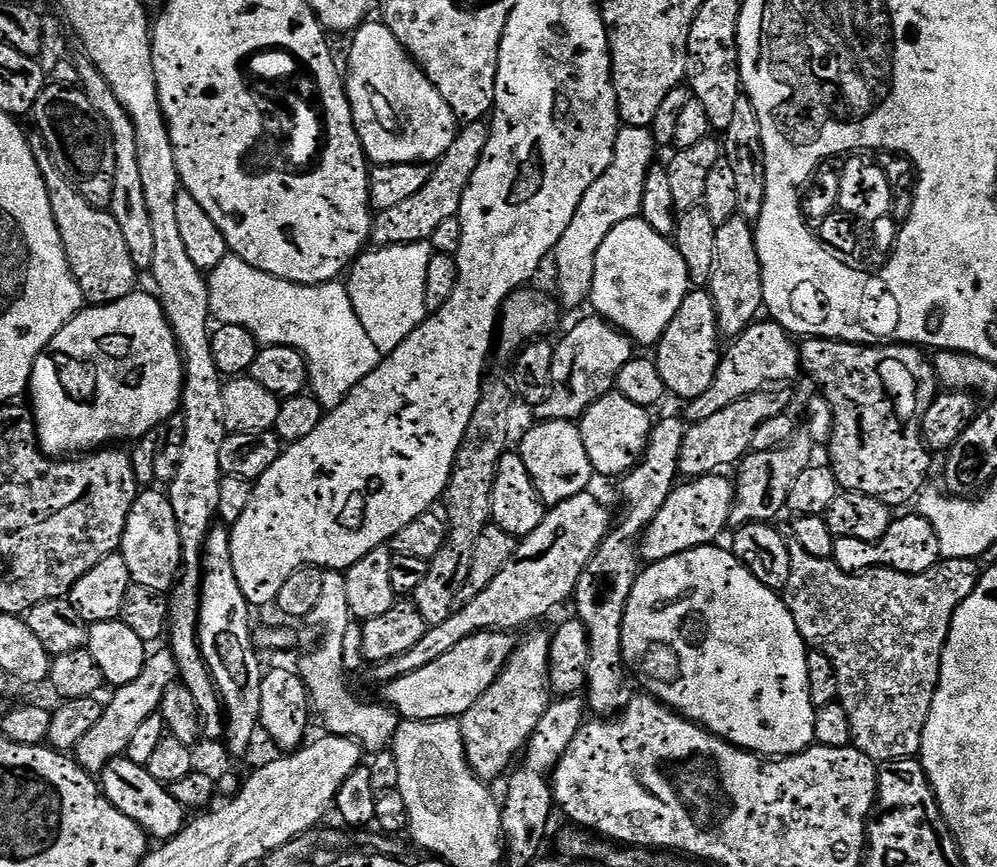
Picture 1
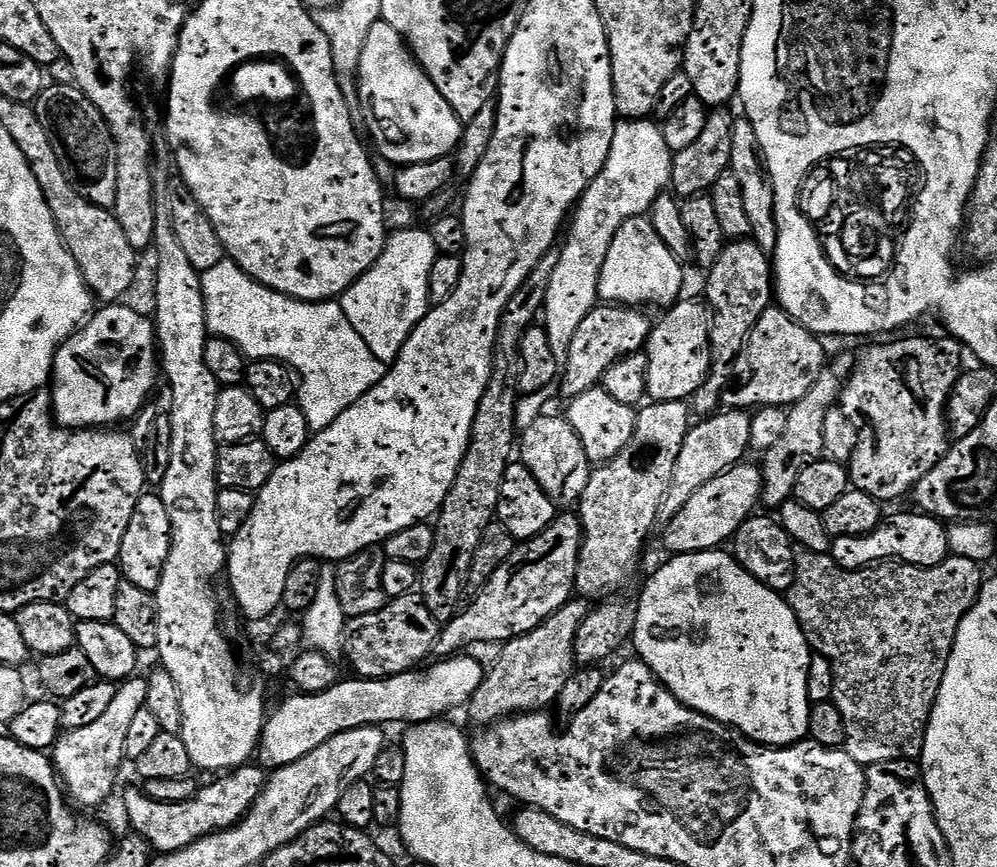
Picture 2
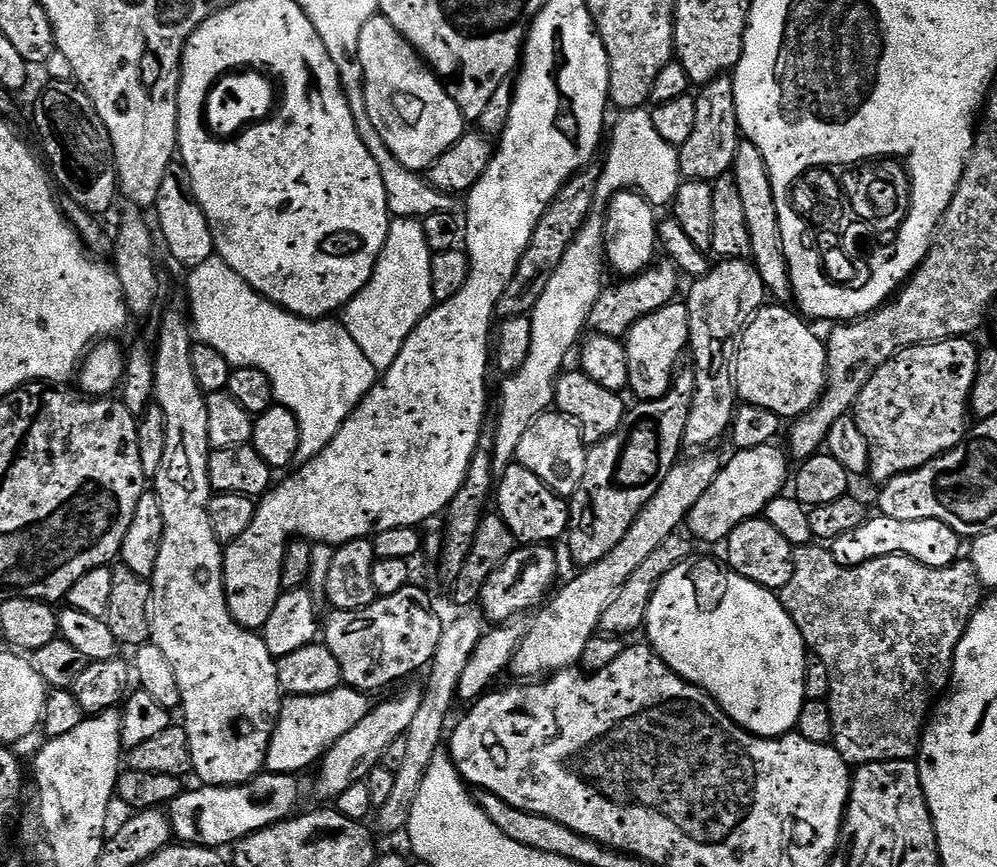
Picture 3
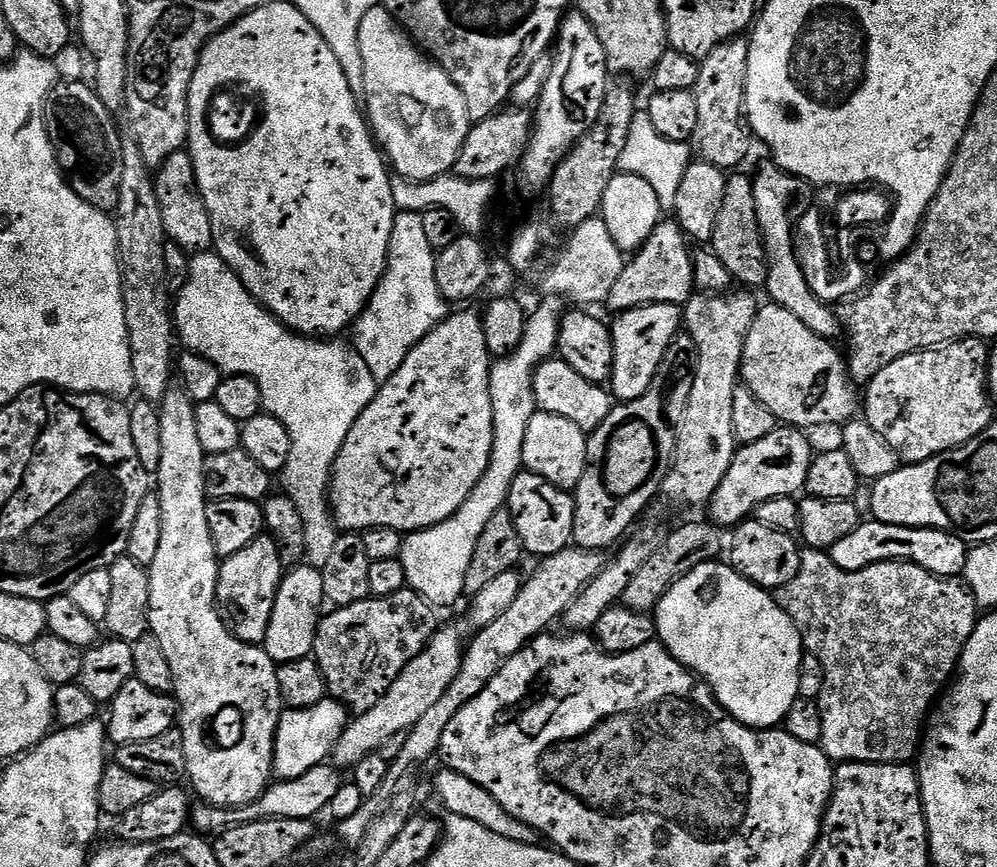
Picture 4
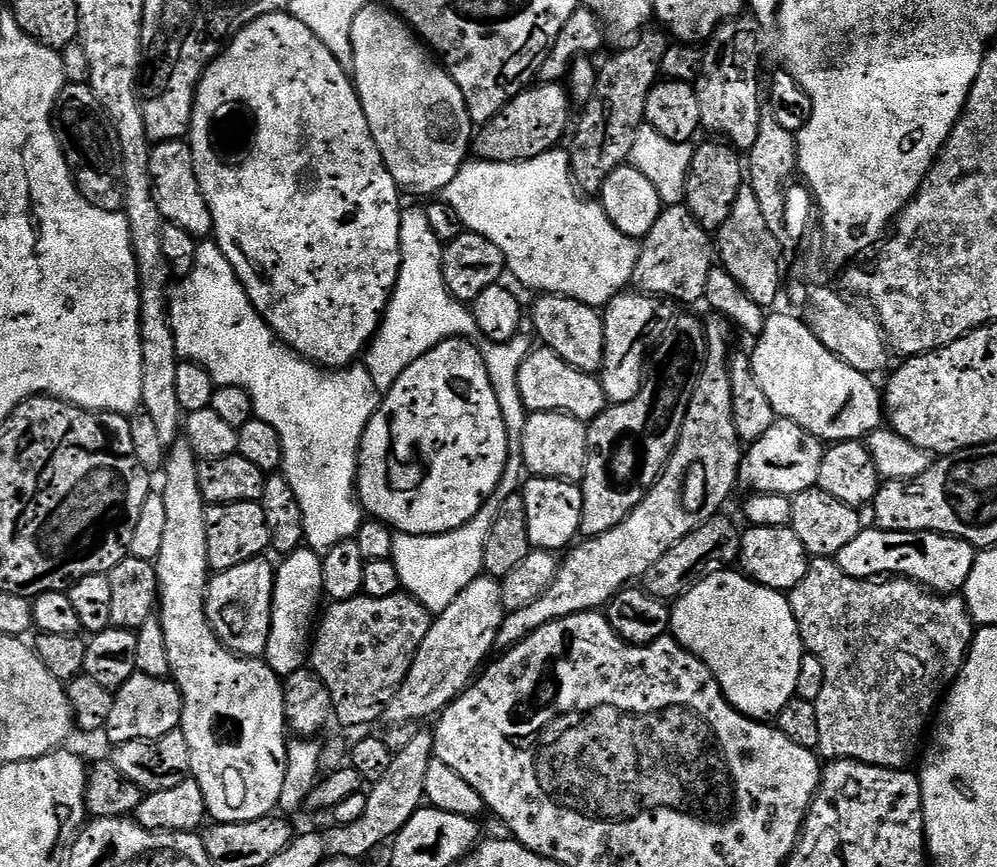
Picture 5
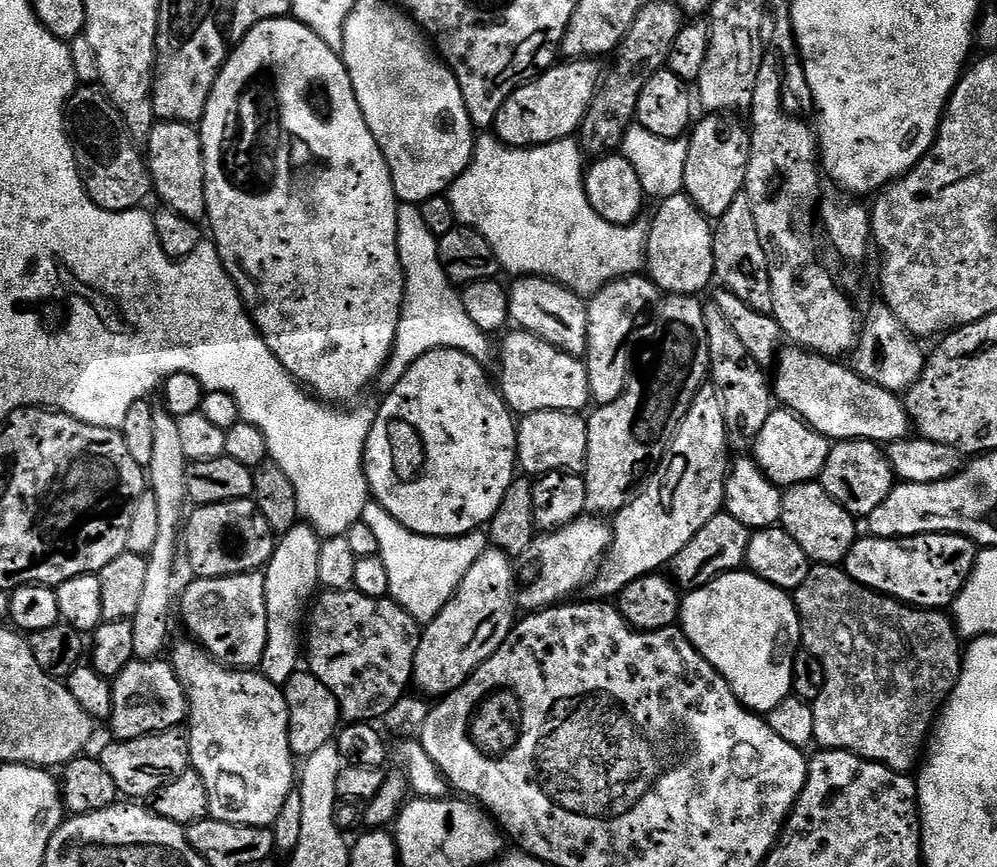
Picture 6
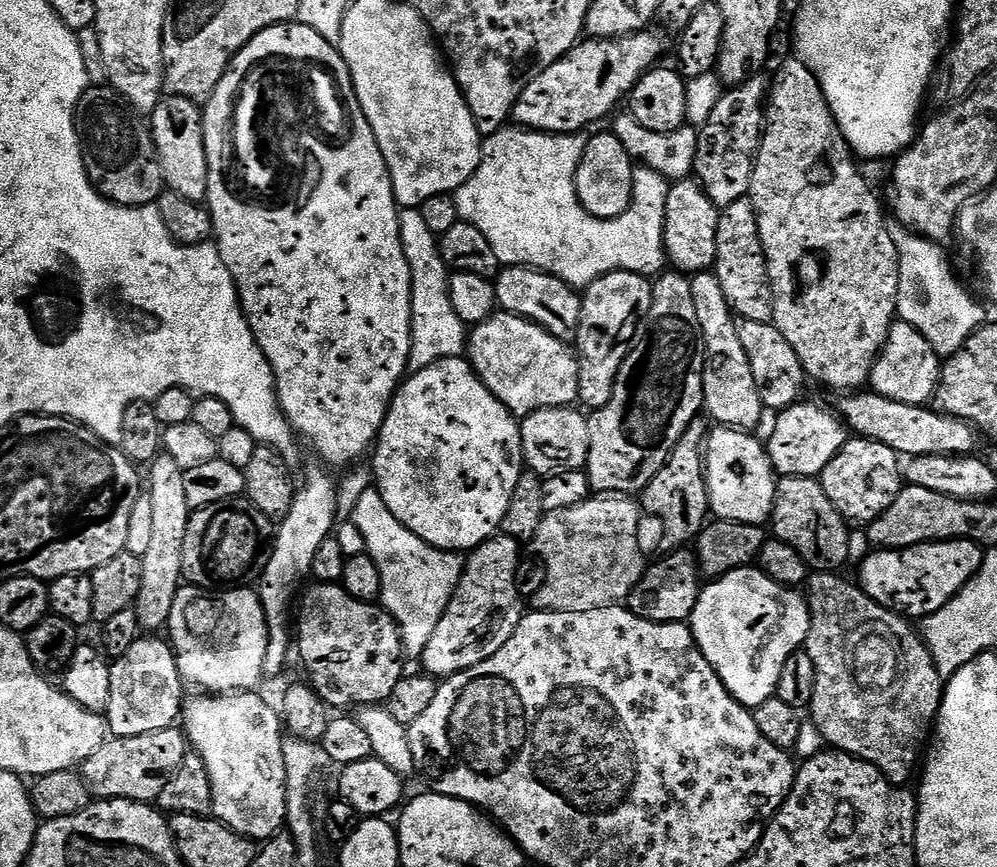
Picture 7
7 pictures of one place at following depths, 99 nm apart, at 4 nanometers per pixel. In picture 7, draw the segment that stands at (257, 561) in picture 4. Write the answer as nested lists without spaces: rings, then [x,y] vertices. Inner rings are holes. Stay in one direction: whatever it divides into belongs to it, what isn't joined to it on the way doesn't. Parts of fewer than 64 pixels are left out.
[[[182,586],[174,598],[174,610],[170,610],[170,618],[168,619],[166,632],[170,637],[172,650],[176,653],[176,665],[180,671],[180,678],[184,681],[185,685],[192,686],[192,684],[197,684],[200,687],[197,689],[203,690],[208,694],[239,694],[241,692],[250,692],[261,687],[259,685],[260,680],[263,681],[265,679],[264,663],[266,662],[266,646],[268,645],[268,619],[262,610],[259,591],[253,590],[251,587],[229,588],[227,590],[216,590],[210,594],[209,589],[206,588]]]

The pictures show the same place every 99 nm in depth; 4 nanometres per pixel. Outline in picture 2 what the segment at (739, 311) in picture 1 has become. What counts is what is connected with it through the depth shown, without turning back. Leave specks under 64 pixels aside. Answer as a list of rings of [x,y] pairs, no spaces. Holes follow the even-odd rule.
[[[736,238],[725,243],[720,250],[720,257],[712,263],[707,272],[708,285],[704,288],[703,299],[710,313],[708,346],[712,349],[712,362],[715,367],[690,401],[695,415],[697,412],[697,417],[700,418],[713,415],[721,407],[726,383],[724,384],[724,372],[720,368],[726,367],[732,359],[732,363],[737,359],[748,338],[748,331],[758,322],[758,318],[762,318],[762,314],[774,300],[773,265],[769,255],[751,238]]]

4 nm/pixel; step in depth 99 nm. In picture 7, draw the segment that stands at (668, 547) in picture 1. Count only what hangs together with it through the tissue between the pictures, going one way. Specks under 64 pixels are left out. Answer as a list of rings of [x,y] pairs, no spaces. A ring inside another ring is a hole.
[[[794,403],[779,413],[775,417],[776,425],[772,428],[772,437],[766,440],[768,457],[773,468],[776,469],[777,477],[819,477],[824,467],[850,439],[843,419],[835,411],[827,412],[816,404],[804,403]]]

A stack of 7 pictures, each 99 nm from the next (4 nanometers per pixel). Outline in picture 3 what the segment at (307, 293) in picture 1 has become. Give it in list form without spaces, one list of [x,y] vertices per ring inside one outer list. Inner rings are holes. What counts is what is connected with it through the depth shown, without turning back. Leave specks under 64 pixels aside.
[[[202,260],[188,275],[188,300],[192,303],[190,323],[197,341],[222,354],[233,368],[257,368],[267,374],[272,382],[275,403],[289,408],[298,418],[300,445],[298,457],[307,462],[314,459],[338,434],[348,413],[364,401],[364,395],[378,383],[378,373],[370,366],[370,358],[362,354],[358,342],[350,338],[343,323],[336,318],[304,320],[260,295],[225,260]]]

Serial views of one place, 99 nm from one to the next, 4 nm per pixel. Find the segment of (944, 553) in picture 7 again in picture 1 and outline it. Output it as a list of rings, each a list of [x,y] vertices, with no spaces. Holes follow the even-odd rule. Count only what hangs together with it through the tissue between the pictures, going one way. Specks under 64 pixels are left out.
[[[919,514],[893,519],[890,530],[882,534],[882,538],[873,544],[862,542],[858,538],[836,537],[832,559],[843,572],[859,574],[869,568],[893,568],[906,575],[922,574],[940,563],[942,557],[939,550],[938,534],[934,527]]]

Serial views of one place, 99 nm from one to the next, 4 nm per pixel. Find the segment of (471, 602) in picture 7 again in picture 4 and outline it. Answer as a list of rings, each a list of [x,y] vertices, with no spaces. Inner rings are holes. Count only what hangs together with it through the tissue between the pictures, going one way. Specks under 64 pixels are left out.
[[[441,627],[436,631],[432,640],[422,650],[422,654],[418,654],[418,658],[414,658],[410,666],[402,670],[402,674],[398,674],[394,686],[386,690],[382,702],[378,702],[374,710],[359,713],[349,723],[348,729],[336,743],[335,767],[351,770],[371,752],[379,752],[381,746],[390,742],[390,738],[394,738],[394,734],[408,733],[418,722],[418,718],[422,718],[422,714],[429,712],[438,703],[438,698],[446,694],[450,682],[454,682],[454,674],[458,674],[465,647],[465,637],[460,637],[458,629]]]

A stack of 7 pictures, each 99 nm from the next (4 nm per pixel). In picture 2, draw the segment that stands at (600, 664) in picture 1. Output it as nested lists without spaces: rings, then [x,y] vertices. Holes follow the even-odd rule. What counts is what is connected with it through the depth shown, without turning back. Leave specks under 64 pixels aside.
[[[671,400],[661,404],[652,402],[647,406],[649,408],[641,407],[637,411],[636,429],[623,450],[604,464],[593,467],[592,476],[586,482],[586,490],[580,495],[578,501],[582,535],[576,567],[575,591],[588,602],[600,602],[619,593],[616,591],[635,574],[636,563],[640,560],[640,551],[643,550],[652,527],[660,520],[660,507],[665,494],[668,493],[670,478],[674,478],[674,462],[678,462],[682,442],[690,427],[690,419],[688,420],[690,408],[685,401]]]

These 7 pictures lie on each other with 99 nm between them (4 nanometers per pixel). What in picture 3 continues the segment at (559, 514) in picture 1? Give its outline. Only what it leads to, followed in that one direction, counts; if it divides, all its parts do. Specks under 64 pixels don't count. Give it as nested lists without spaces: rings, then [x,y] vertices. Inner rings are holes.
[[[548,542],[517,547],[516,552],[506,558],[503,566],[490,574],[478,601],[479,611],[485,621],[493,620],[491,623],[496,626],[507,624],[520,618],[523,612],[531,613],[539,609],[549,599],[557,583],[556,571],[560,568],[552,548],[555,547]]]

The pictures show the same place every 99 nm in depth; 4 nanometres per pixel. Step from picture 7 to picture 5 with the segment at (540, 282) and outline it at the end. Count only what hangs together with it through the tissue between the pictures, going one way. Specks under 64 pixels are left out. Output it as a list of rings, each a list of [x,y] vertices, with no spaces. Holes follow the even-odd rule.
[[[540,294],[535,297],[530,308],[530,320],[540,335],[539,343],[557,352],[570,366],[583,372],[599,373],[604,365],[604,318],[597,309],[586,306],[565,296]]]

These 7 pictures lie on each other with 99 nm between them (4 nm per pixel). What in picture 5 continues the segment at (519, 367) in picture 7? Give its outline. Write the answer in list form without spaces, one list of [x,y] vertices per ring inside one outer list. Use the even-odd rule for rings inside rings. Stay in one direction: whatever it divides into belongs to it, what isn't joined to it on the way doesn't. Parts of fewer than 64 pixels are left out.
[[[543,346],[533,347],[522,362],[518,370],[518,390],[529,413],[565,412],[585,422],[601,416],[608,404],[604,387],[593,373],[570,366],[557,352]]]

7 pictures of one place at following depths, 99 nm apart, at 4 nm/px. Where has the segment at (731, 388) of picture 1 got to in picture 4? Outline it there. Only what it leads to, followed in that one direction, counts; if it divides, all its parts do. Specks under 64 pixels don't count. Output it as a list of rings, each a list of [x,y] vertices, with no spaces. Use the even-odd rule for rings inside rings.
[[[768,302],[757,311],[754,322],[746,334],[744,353],[740,363],[743,383],[755,394],[762,406],[767,406],[774,413],[781,425],[791,426],[797,430],[820,428],[823,424],[843,426],[853,419],[858,412],[858,392],[848,375],[845,357],[836,353],[836,344],[824,340],[818,334],[806,330],[790,310]]]

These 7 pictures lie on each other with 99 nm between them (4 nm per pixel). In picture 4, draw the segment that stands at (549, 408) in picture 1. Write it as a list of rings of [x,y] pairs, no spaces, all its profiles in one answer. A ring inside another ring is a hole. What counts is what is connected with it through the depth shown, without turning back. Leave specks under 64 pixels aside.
[[[665,219],[639,252],[625,263],[622,274],[618,274],[618,282],[614,282],[610,290],[606,308],[612,314],[619,314],[641,308],[643,304],[687,304],[694,295],[692,254],[693,249],[680,225],[675,219]]]

